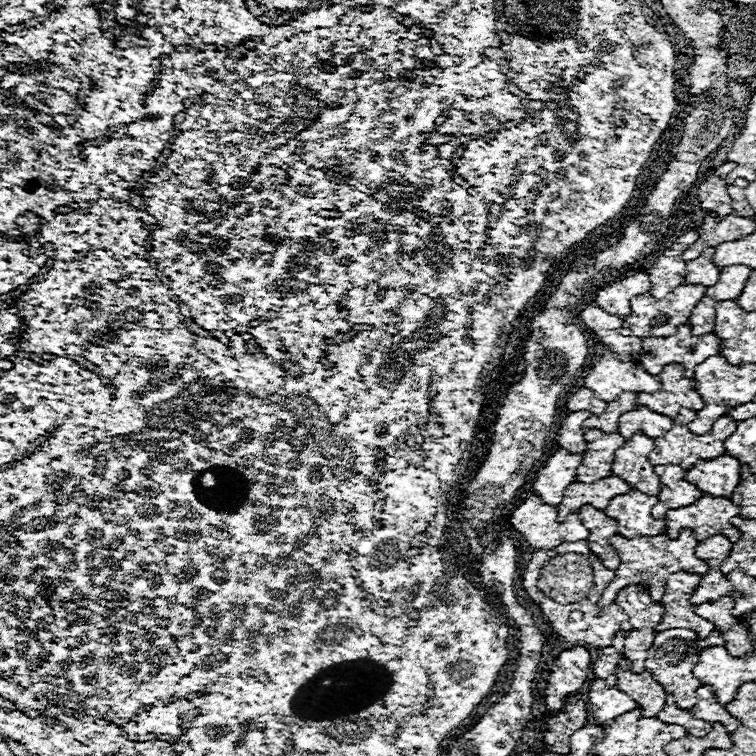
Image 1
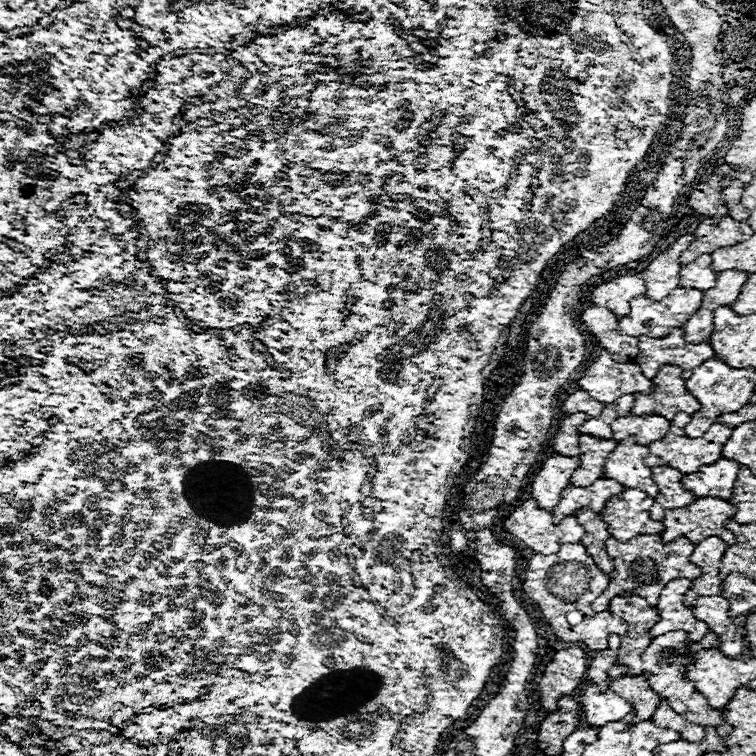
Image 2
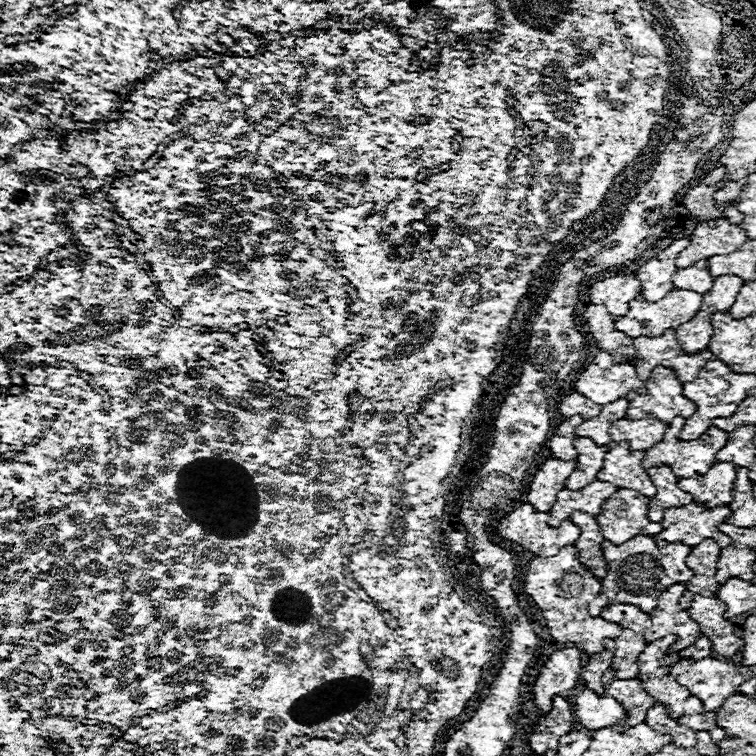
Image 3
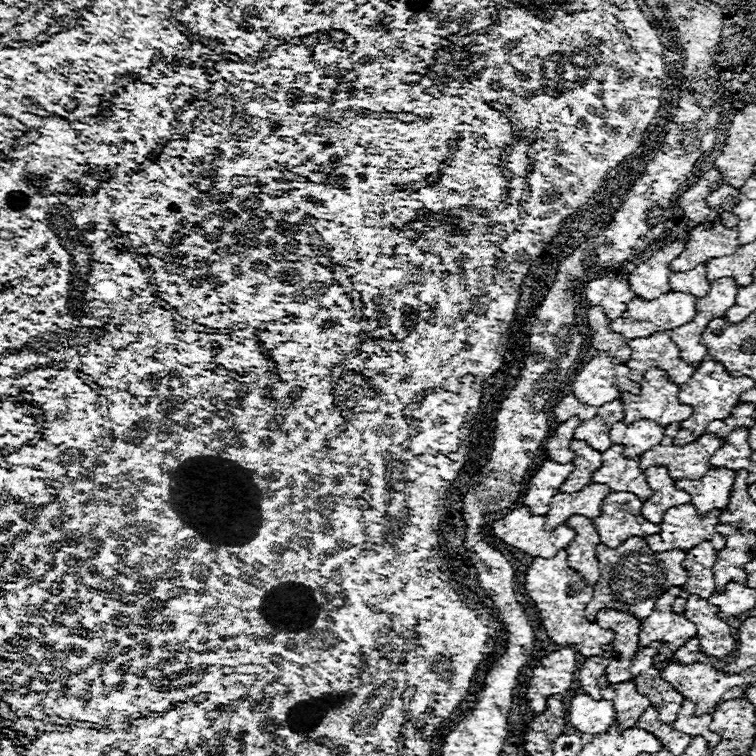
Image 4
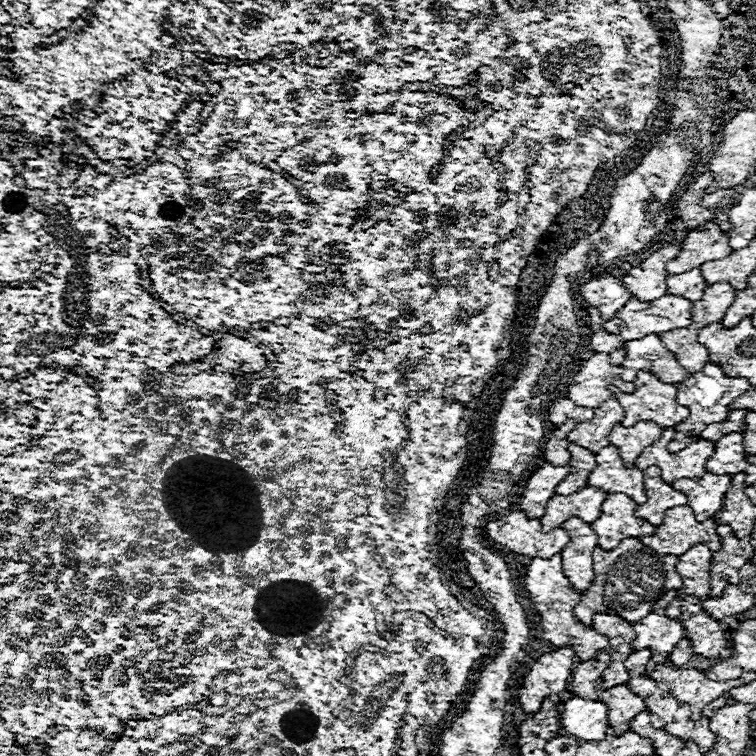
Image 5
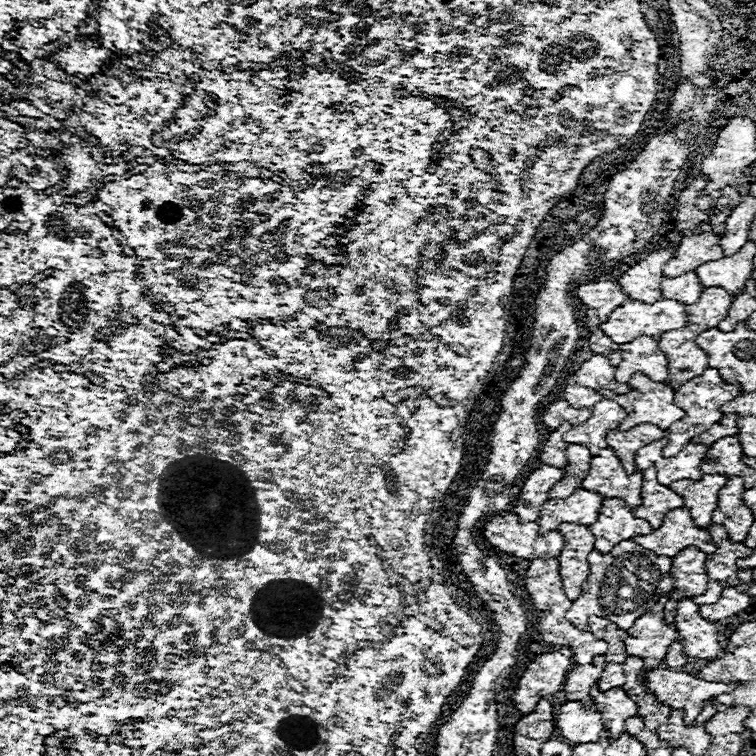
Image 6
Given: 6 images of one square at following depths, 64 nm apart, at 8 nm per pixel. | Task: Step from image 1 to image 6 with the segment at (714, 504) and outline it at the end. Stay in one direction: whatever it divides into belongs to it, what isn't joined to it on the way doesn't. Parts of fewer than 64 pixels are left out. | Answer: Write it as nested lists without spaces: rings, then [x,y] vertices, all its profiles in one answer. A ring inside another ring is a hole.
[[[676,508],[668,512],[660,530],[654,530],[652,534],[648,534],[648,538],[636,538],[634,542],[646,550],[656,552],[658,556],[668,556],[668,558],[674,558],[680,550],[688,546],[696,546],[706,554],[716,550],[716,546],[710,544],[708,530],[696,528],[686,508]]]

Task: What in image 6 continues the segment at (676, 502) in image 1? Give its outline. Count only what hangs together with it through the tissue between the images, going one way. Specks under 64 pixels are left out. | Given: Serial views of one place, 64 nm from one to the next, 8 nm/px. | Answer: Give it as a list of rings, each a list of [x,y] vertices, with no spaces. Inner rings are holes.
[[[656,468],[644,470],[642,476],[644,476],[642,490],[640,490],[642,504],[636,506],[632,512],[636,518],[646,520],[652,526],[652,530],[656,530],[662,526],[662,520],[670,510],[684,506],[684,500],[676,492],[672,492],[668,486],[658,484]]]

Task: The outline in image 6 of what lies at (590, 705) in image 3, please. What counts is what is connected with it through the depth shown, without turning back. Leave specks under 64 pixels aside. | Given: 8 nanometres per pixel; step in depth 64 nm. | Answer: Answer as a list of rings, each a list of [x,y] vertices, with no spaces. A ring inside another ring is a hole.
[[[564,702],[556,712],[556,728],[560,730],[560,736],[568,740],[570,744],[586,744],[586,742],[598,742],[604,726],[600,720],[600,712],[584,710],[580,702]]]

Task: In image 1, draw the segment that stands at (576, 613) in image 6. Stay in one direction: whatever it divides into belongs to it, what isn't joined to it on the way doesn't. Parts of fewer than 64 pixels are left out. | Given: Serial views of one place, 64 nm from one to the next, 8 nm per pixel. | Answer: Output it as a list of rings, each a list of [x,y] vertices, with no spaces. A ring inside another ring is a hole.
[[[682,530],[676,540],[670,540],[666,534],[660,534],[660,538],[630,538],[630,540],[612,536],[610,546],[616,550],[616,554],[620,554],[620,566],[616,568],[616,578],[608,584],[608,588],[604,590],[604,594],[598,600],[600,608],[608,606],[616,598],[616,594],[624,586],[630,586],[630,584],[648,586],[650,598],[654,602],[660,602],[660,598],[664,596],[664,590],[666,590],[666,578],[670,574],[676,574],[676,572],[706,574],[708,572],[706,562],[696,558],[696,554],[694,554],[694,548],[698,546],[698,542],[692,538],[690,530]]]

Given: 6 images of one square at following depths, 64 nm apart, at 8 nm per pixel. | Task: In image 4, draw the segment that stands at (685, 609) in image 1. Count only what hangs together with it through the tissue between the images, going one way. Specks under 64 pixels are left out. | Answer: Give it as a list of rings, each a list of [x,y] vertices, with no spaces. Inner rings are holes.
[[[672,606],[654,608],[648,618],[640,624],[640,642],[644,648],[652,642],[662,642],[660,654],[654,658],[654,664],[668,660],[688,638],[696,634],[696,626],[688,622],[682,614],[674,614]]]

